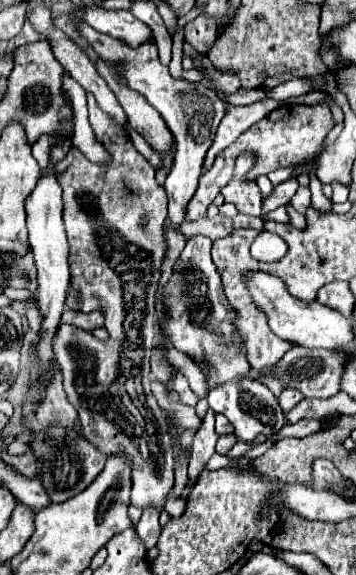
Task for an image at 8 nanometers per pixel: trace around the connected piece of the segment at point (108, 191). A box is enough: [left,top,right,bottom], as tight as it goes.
[54,92,174,510]

